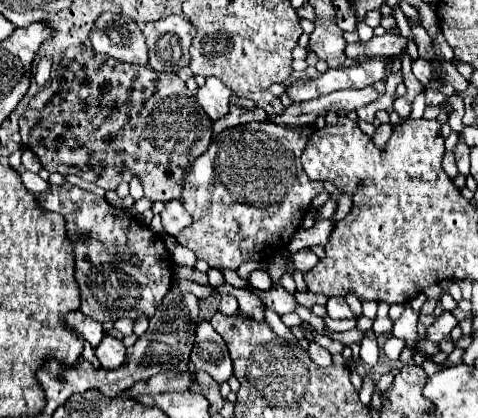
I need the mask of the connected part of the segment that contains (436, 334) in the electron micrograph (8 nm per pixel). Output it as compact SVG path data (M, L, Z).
M445 311L443 315L439 315L439 317L435 319L433 325L427 327L425 337L427 337L429 341L433 341L433 343L439 343L439 341L443 341L443 339L449 339L449 333L451 333L451 329L453 329L455 325L457 325L457 319L455 319L449 311Z

